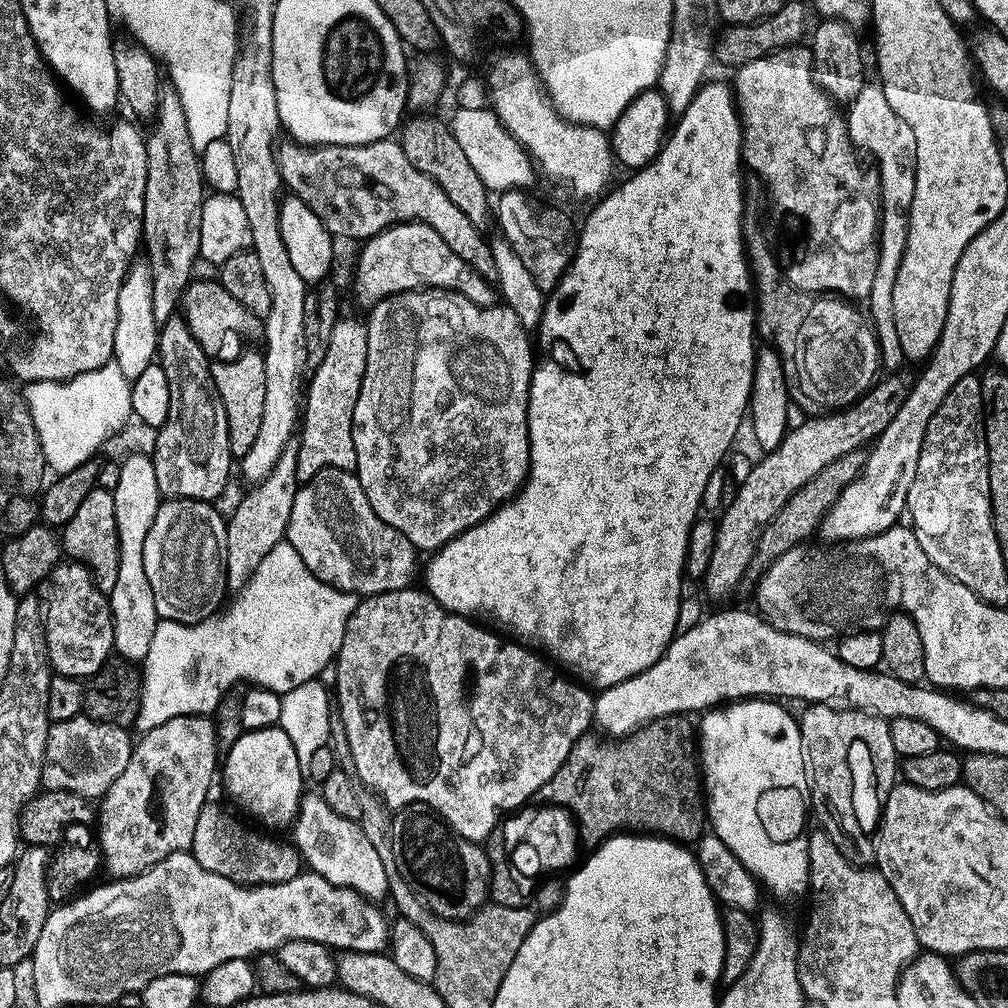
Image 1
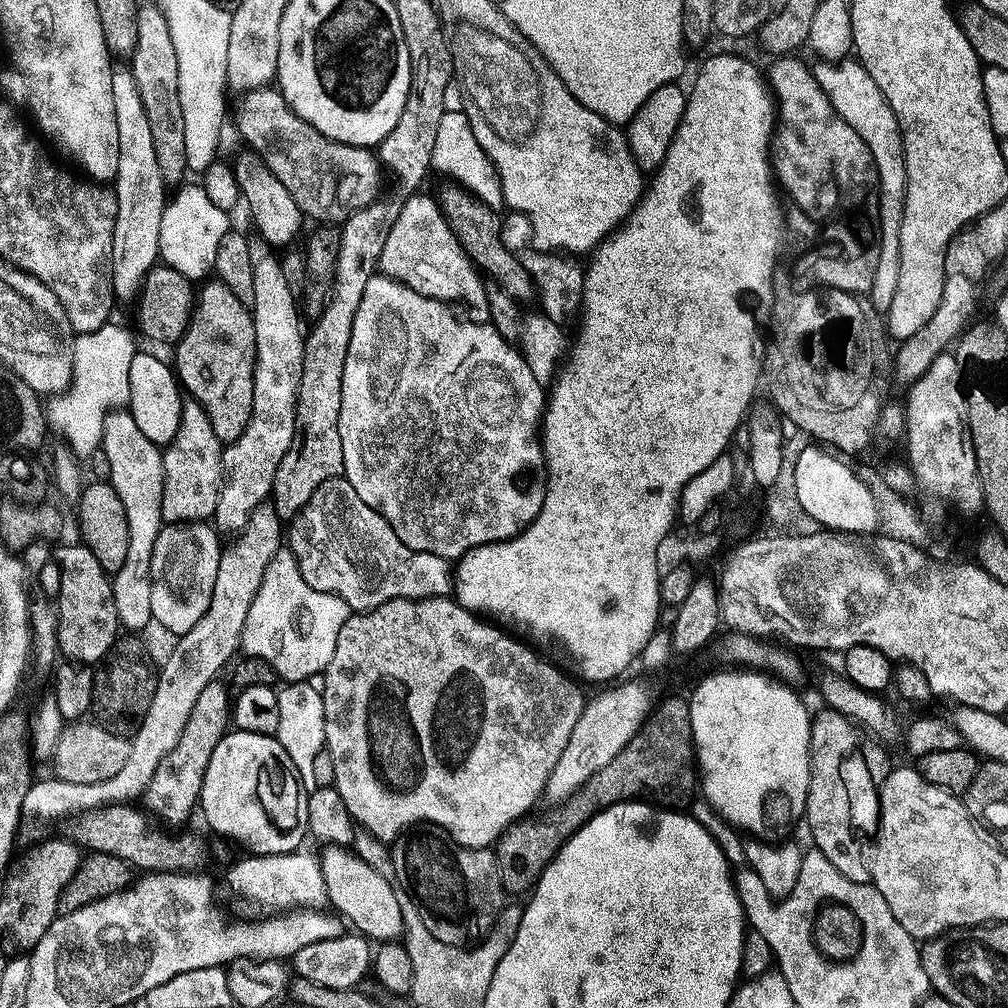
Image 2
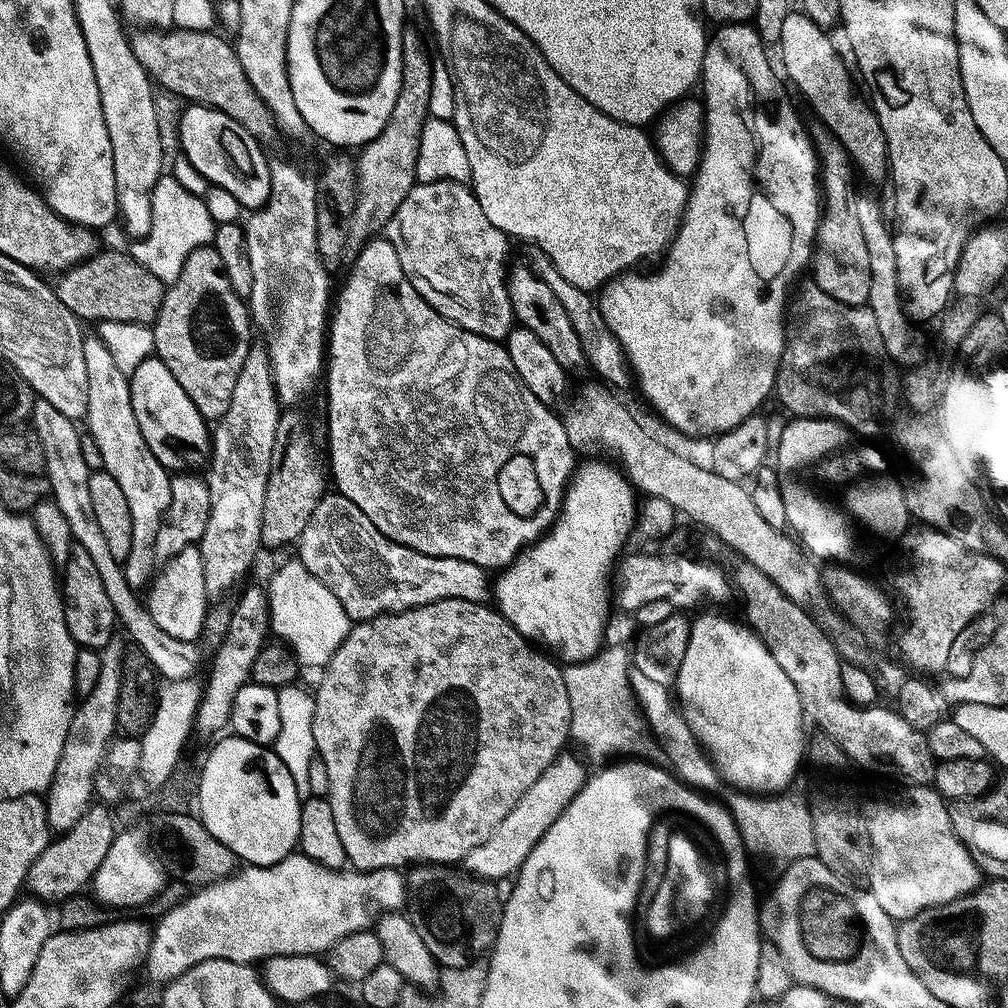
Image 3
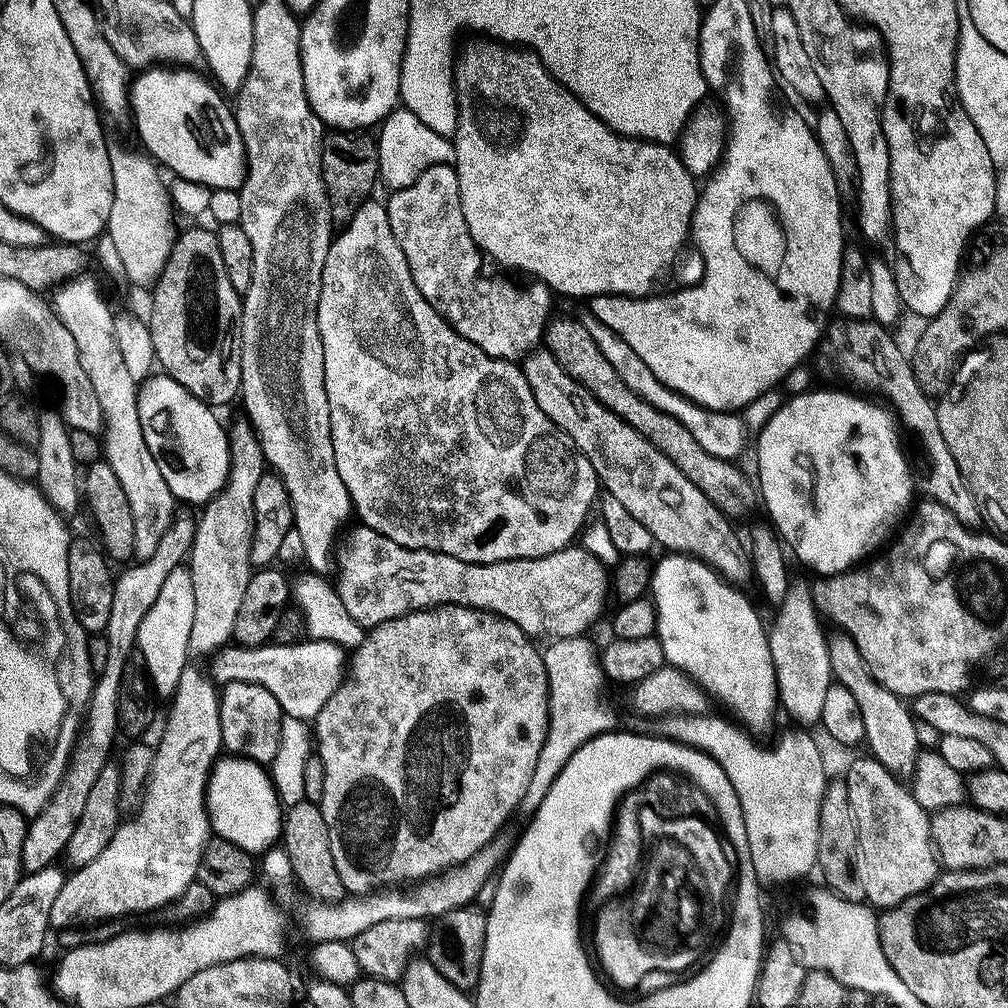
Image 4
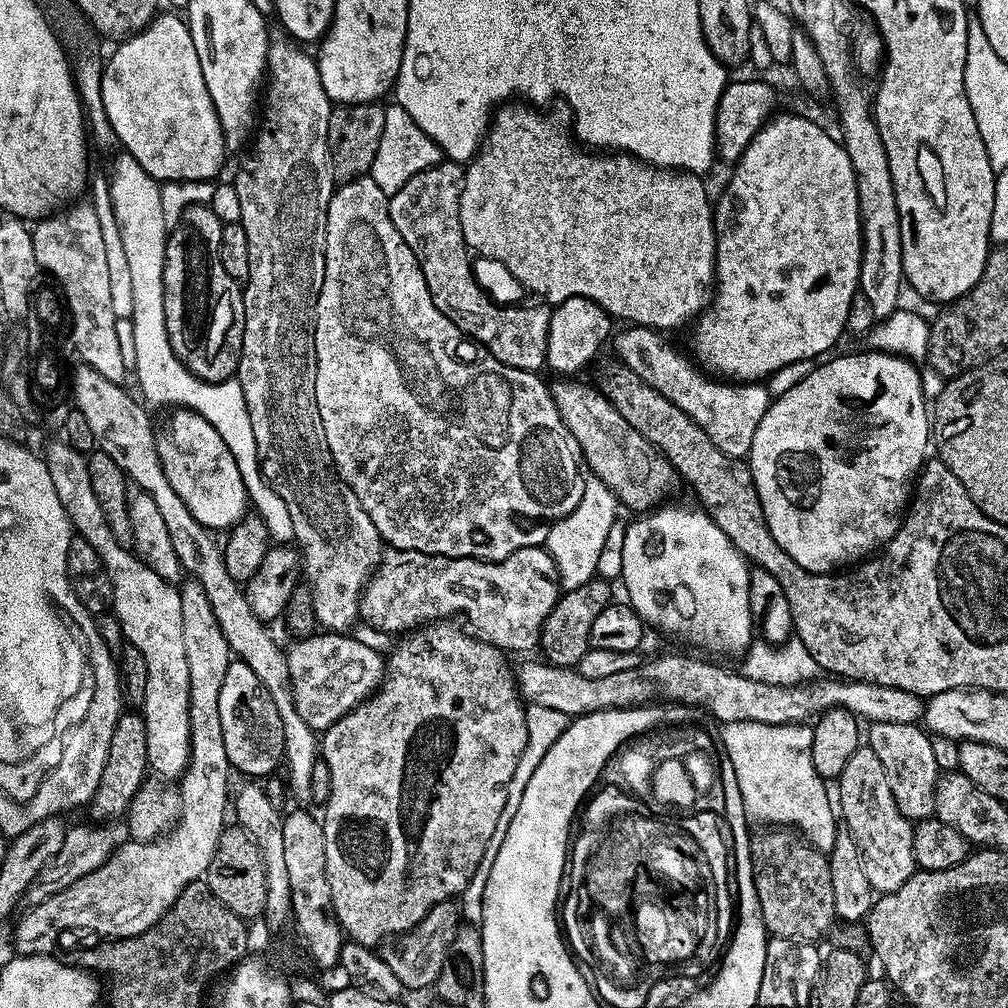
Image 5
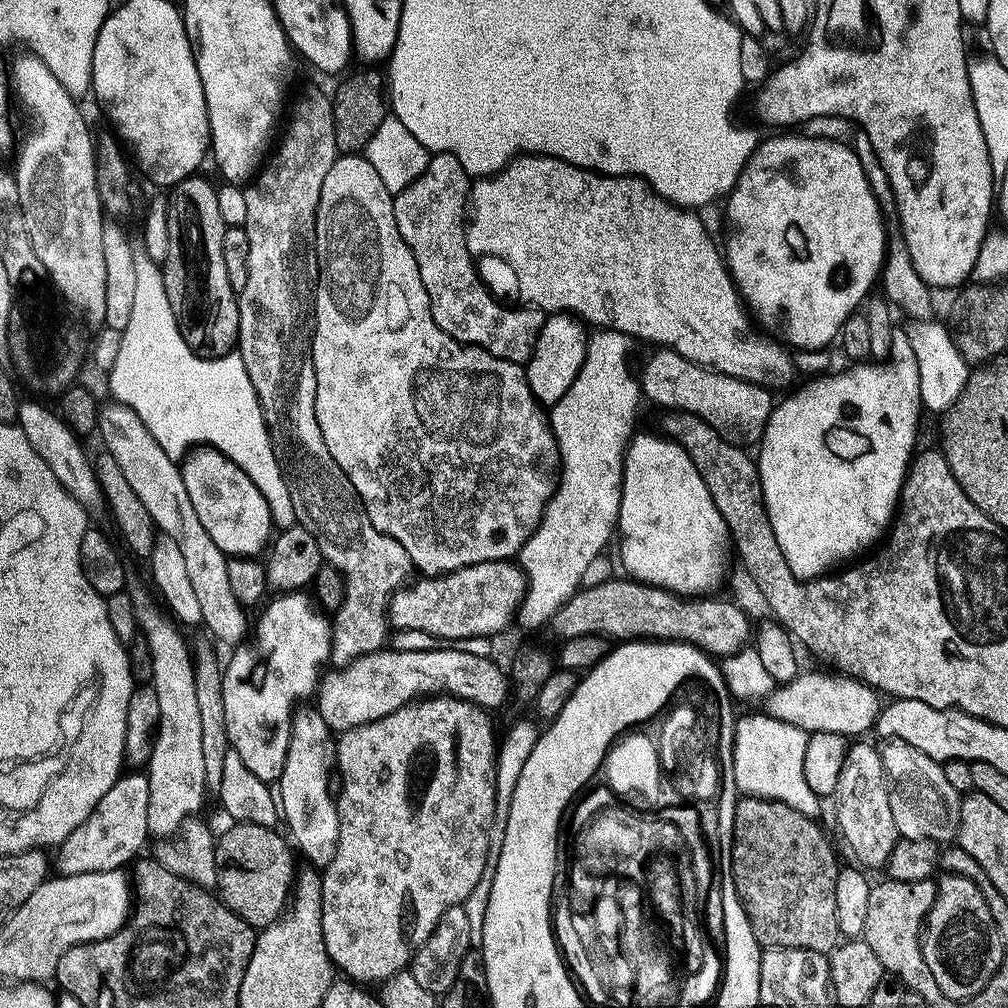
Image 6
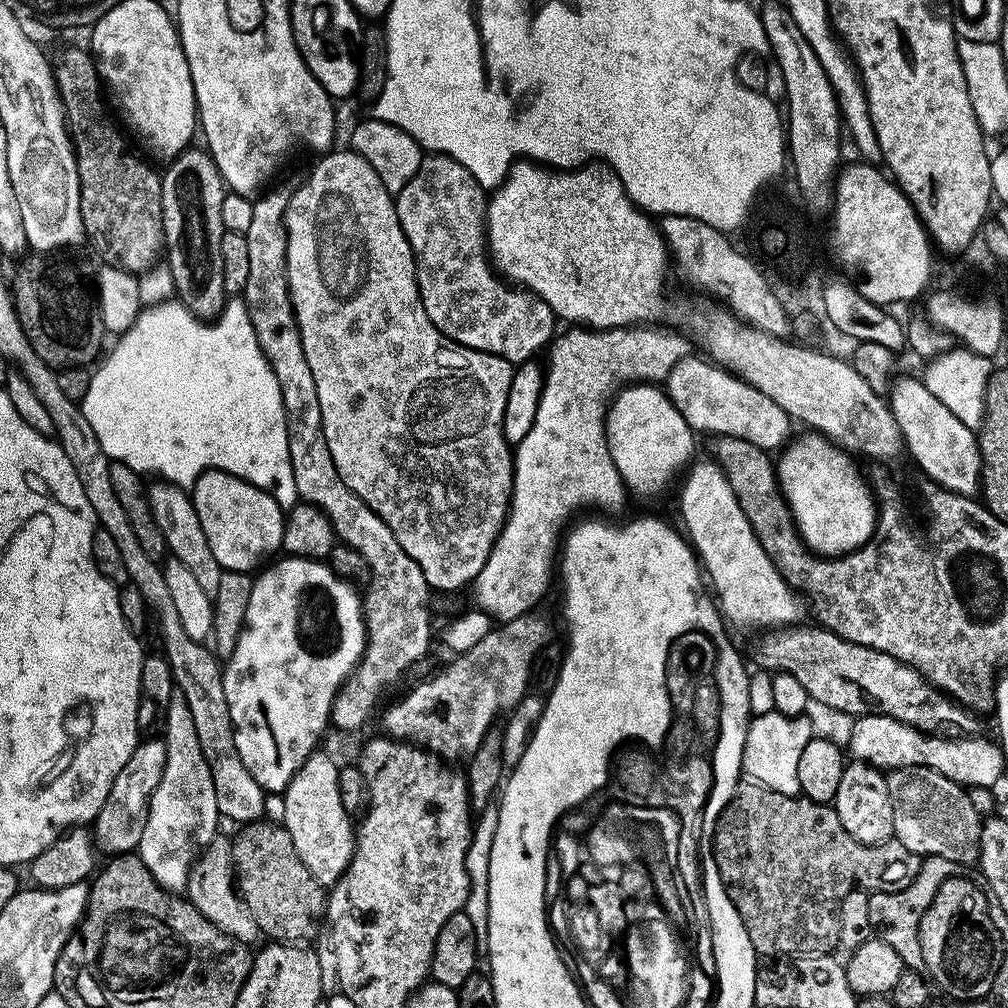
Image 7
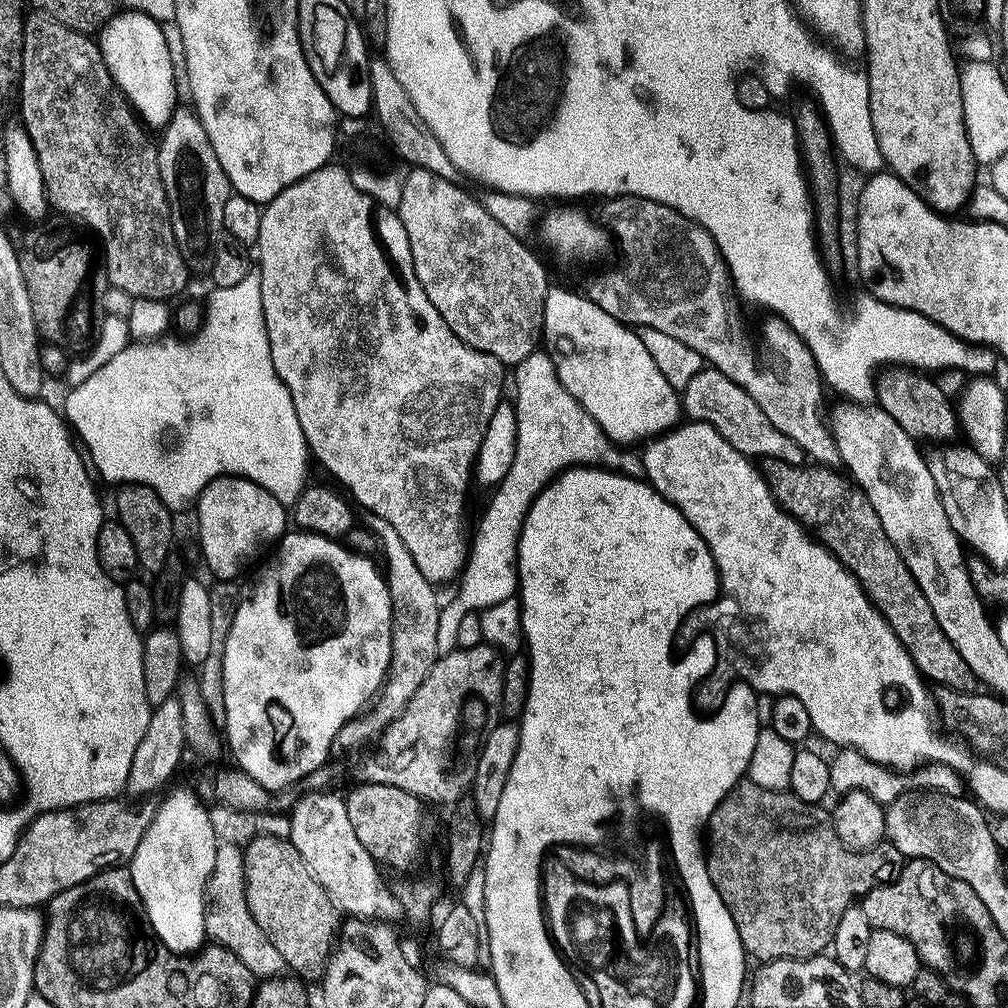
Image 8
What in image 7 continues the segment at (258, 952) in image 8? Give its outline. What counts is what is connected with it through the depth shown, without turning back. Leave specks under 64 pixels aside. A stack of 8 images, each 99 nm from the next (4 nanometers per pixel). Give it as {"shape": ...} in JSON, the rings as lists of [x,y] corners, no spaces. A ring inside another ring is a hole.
{"shape":[[[224,834],[217,835],[208,845],[202,859],[195,865],[192,878],[188,881],[186,896],[192,899],[193,906],[200,911],[197,913],[209,924],[213,924],[226,935],[233,936],[238,942],[255,946],[259,940],[262,940],[262,933],[258,922],[254,922],[250,910],[239,894],[236,883],[236,862],[232,858],[233,847],[231,839],[227,840]]]}

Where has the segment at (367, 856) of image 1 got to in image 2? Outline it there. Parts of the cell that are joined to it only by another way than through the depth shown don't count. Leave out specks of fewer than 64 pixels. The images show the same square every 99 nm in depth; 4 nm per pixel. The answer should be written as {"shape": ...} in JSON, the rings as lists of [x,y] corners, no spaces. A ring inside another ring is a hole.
{"shape":[[[328,846],[319,857],[320,869],[326,882],[328,898],[333,908],[359,935],[369,941],[396,942],[404,935],[402,906],[398,906],[398,891],[387,875],[371,868],[360,856],[348,848]]]}

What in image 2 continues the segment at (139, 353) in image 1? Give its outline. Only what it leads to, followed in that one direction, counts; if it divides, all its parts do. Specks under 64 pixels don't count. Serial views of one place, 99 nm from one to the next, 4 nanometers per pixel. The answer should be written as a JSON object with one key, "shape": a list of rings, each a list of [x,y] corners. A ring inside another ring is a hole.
{"shape":[[[128,70],[113,71],[112,81],[120,142],[118,174],[114,181],[120,209],[116,219],[116,265],[112,267],[112,286],[119,299],[121,296],[124,300],[135,301],[144,287],[144,281],[148,279],[148,273],[161,263],[162,220],[170,203],[170,193],[164,182],[162,166],[158,166],[154,134],[150,130],[150,121],[146,119],[146,106],[142,106],[142,94],[138,94],[138,82]]]}

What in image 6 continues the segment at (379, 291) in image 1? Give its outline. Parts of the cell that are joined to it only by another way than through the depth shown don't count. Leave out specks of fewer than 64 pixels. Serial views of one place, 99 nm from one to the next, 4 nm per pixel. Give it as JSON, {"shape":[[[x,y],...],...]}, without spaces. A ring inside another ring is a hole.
{"shape":[[[445,152],[433,155],[425,172],[400,196],[395,197],[395,201],[398,230],[402,230],[402,238],[406,246],[410,246],[418,262],[418,270],[424,276],[422,286],[426,286],[434,322],[438,322],[440,329],[450,334],[460,344],[481,348],[491,356],[497,356],[506,362],[527,365],[536,349],[540,331],[544,329],[546,316],[531,306],[503,308],[488,293],[487,286],[480,281],[480,276],[476,273],[477,261],[468,248],[466,217],[470,212],[470,177],[462,162],[458,162],[458,158]]]}

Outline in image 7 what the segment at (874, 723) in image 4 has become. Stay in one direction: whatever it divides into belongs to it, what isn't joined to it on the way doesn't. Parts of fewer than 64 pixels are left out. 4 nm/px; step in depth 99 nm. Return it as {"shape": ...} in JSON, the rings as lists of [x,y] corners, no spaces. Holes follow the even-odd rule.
{"shape":[[[897,768],[887,777],[890,790],[890,802],[894,806],[895,839],[914,850],[922,858],[946,858],[958,866],[975,865],[980,858],[980,830],[982,817],[974,810],[967,791],[950,778],[938,774],[929,768]]]}

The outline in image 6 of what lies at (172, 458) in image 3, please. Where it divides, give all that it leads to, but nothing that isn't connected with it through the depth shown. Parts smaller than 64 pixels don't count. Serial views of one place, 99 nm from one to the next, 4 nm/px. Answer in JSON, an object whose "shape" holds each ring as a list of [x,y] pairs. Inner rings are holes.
{"shape":[[[205,446],[188,453],[182,471],[190,502],[194,502],[194,510],[210,538],[230,536],[230,532],[250,532],[250,516],[260,516],[260,499],[264,495],[237,464],[217,448]]]}

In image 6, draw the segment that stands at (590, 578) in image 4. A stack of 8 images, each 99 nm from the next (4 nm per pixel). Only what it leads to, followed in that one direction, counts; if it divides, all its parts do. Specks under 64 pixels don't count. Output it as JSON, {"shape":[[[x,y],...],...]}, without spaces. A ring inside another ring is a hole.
{"shape":[[[501,562],[498,564],[475,564],[474,566],[470,566],[469,568],[463,568],[462,570],[458,570],[457,572],[450,572],[446,576],[433,576],[431,578],[420,578],[420,581],[417,582],[416,585],[413,583],[411,586],[405,586],[400,589],[399,592],[396,593],[395,596],[392,598],[392,604],[388,608],[388,616],[390,617],[390,624],[393,629],[399,630],[399,631],[422,631],[425,634],[432,634],[436,638],[444,638],[444,639],[450,639],[450,640],[460,640],[460,639],[478,639],[480,637],[489,637],[489,638],[496,638],[496,635],[499,634],[499,632],[504,632],[507,630],[508,627],[511,626],[512,620],[514,624],[514,617],[519,613],[520,606],[523,603],[524,595],[527,592],[527,577],[524,575],[523,569],[518,567],[515,563],[512,562]]]}

